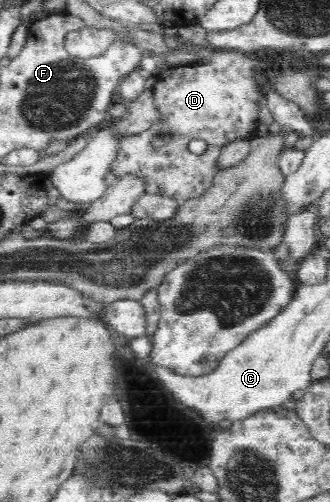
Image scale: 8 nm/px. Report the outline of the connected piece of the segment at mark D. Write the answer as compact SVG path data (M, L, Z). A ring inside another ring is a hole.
M232 50L215 51L208 56L205 64L185 65L176 68L168 68L160 75L157 75L157 82L153 87L154 104L160 112L160 121L154 123L146 131L130 136L124 135L118 141L118 153L116 159L110 163L110 171L114 175L124 177L128 174L136 174L144 178L146 192L168 196L176 201L186 201L190 198L200 197L209 187L212 187L217 169L217 161L221 149L238 140L250 140L256 133L260 107L258 101L263 97L262 92L255 81L255 76L265 75L269 69L266 57L258 55L247 55ZM192 139L206 141L207 148L200 155L195 155L188 150L188 143Z

